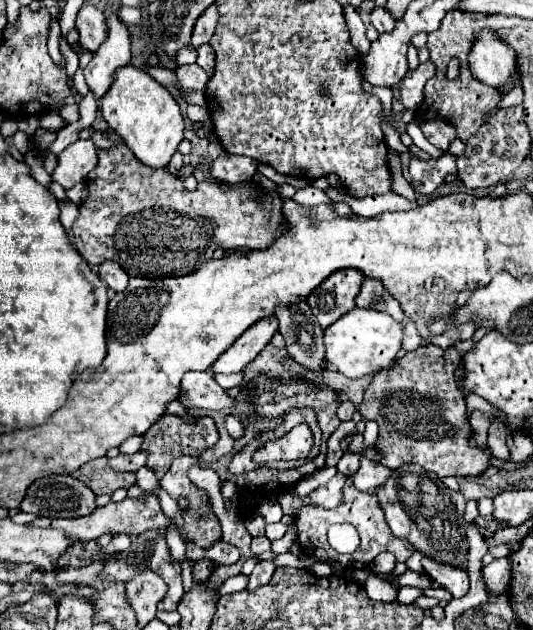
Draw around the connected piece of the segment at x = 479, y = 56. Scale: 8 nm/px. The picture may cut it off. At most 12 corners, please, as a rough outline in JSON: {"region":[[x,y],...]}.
{"region":[[493,31],[477,33],[469,71],[489,87],[511,83],[515,51]]}

